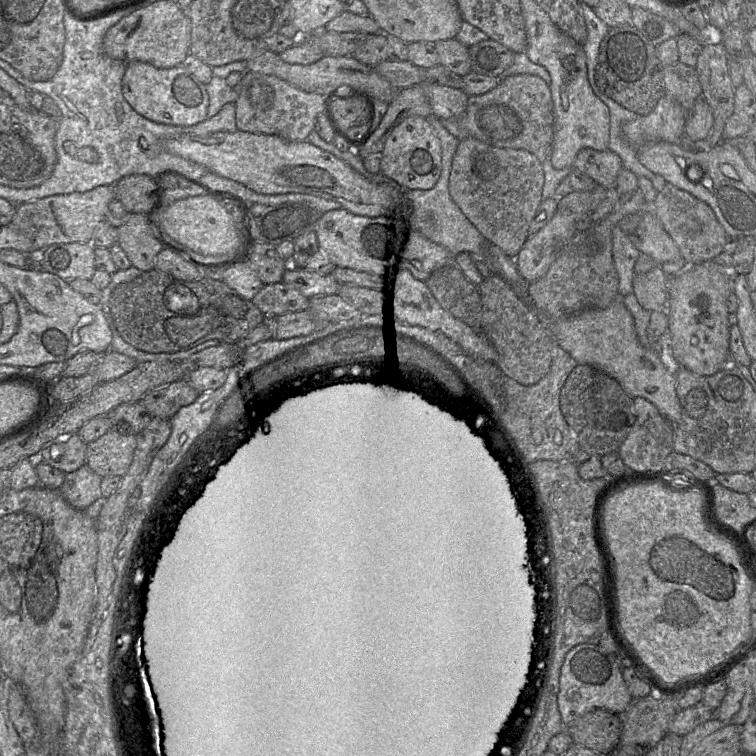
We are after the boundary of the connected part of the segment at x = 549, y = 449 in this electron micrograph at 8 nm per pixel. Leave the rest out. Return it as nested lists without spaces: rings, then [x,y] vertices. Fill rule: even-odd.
[[[552,340],[552,363],[548,373],[537,383],[523,385],[503,375],[503,412],[499,419],[512,435],[525,463],[537,460],[572,460],[579,443],[560,408],[560,392],[570,372],[578,363],[555,340]]]

